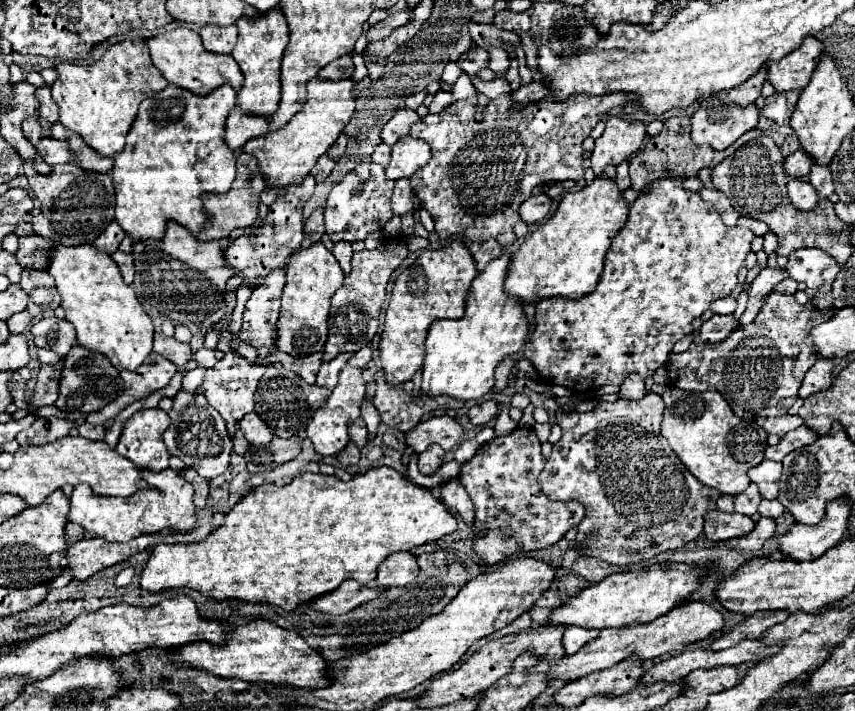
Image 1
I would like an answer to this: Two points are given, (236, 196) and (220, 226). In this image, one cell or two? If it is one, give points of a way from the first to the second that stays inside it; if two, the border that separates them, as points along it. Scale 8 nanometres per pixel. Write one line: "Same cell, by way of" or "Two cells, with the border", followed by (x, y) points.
Same cell, by way of (228, 212)

